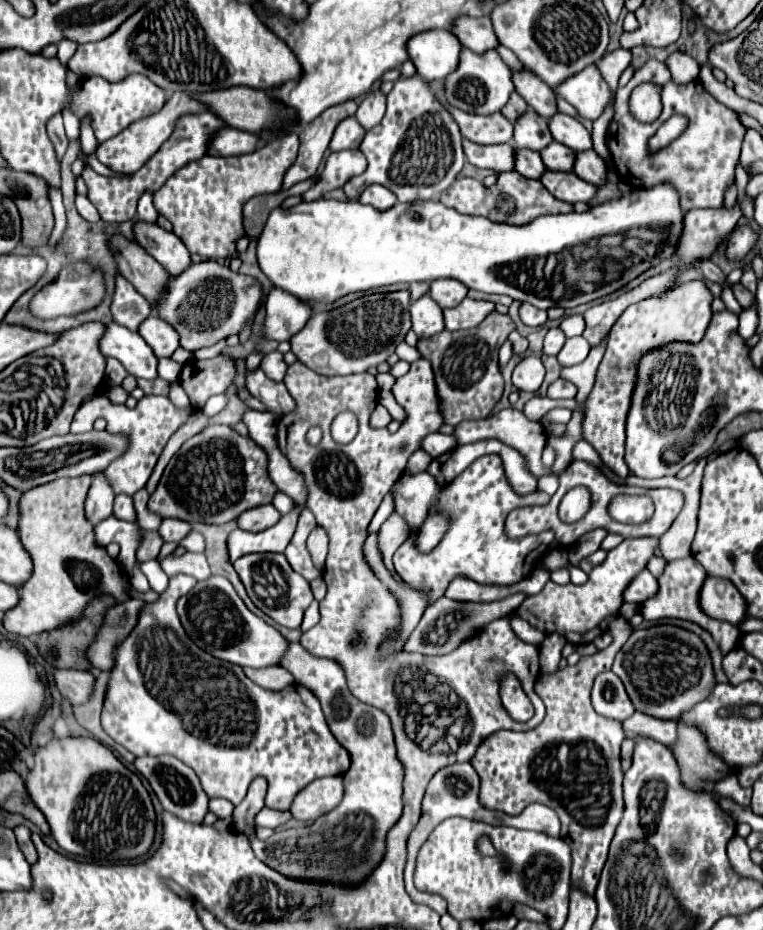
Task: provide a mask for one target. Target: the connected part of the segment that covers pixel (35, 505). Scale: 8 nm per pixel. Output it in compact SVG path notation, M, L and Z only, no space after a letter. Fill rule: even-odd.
M92 476L60 478L44 486L36 486L20 496L20 520L18 536L32 560L32 574L20 586L18 606L4 614L4 628L8 632L34 638L40 632L54 630L82 616L86 604L100 592L112 594L118 602L128 600L126 576L120 572L116 560L112 560L102 546L94 542L94 532L86 520L84 500L90 488ZM92 568L94 580L84 586L82 570Z

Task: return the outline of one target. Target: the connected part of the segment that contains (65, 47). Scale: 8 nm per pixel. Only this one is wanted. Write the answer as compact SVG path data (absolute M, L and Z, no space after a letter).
M62 40L60 44L57 44L57 58L62 62L62 64L66 64L70 58L72 58L72 54L76 52L76 48L78 48L78 44L76 42L70 42L70 40Z

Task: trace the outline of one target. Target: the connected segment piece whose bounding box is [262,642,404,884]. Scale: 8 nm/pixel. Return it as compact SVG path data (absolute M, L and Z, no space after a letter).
M290 643L282 656L282 666L292 672L294 680L306 686L322 704L328 728L334 738L350 754L350 770L342 776L342 802L304 828L286 830L286 844L282 844L282 860L262 860L270 868L294 876L330 880L336 884L360 884L382 860L384 838L390 826L402 814L402 774L404 768L396 756L392 726L388 716L354 698L344 682L340 666L326 658L314 658L300 643Z

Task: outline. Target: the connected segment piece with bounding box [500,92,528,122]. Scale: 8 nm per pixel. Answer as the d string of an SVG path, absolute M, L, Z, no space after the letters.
M514 92L514 94L510 94L510 102L506 102L506 106L500 110L500 114L510 118L510 122L516 122L516 118L526 112L526 108L528 108L528 104L524 102L524 98L520 98L520 94Z

